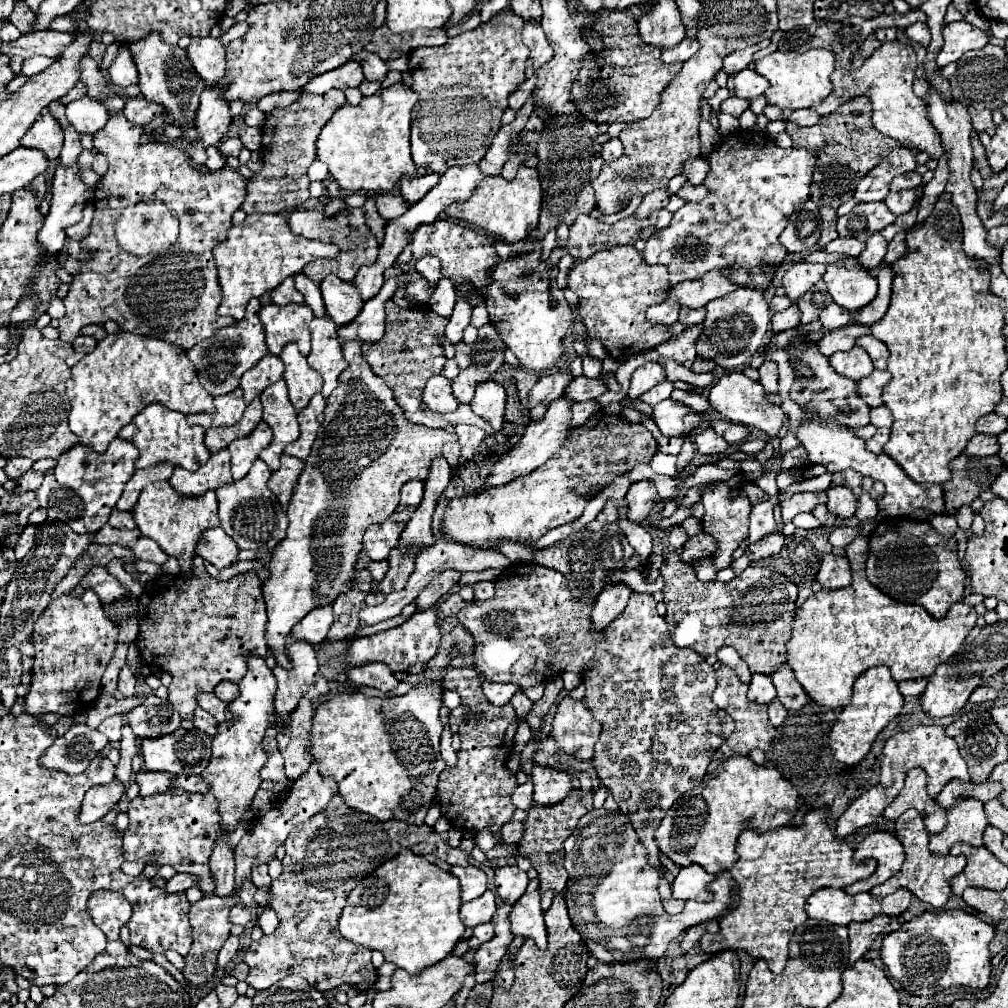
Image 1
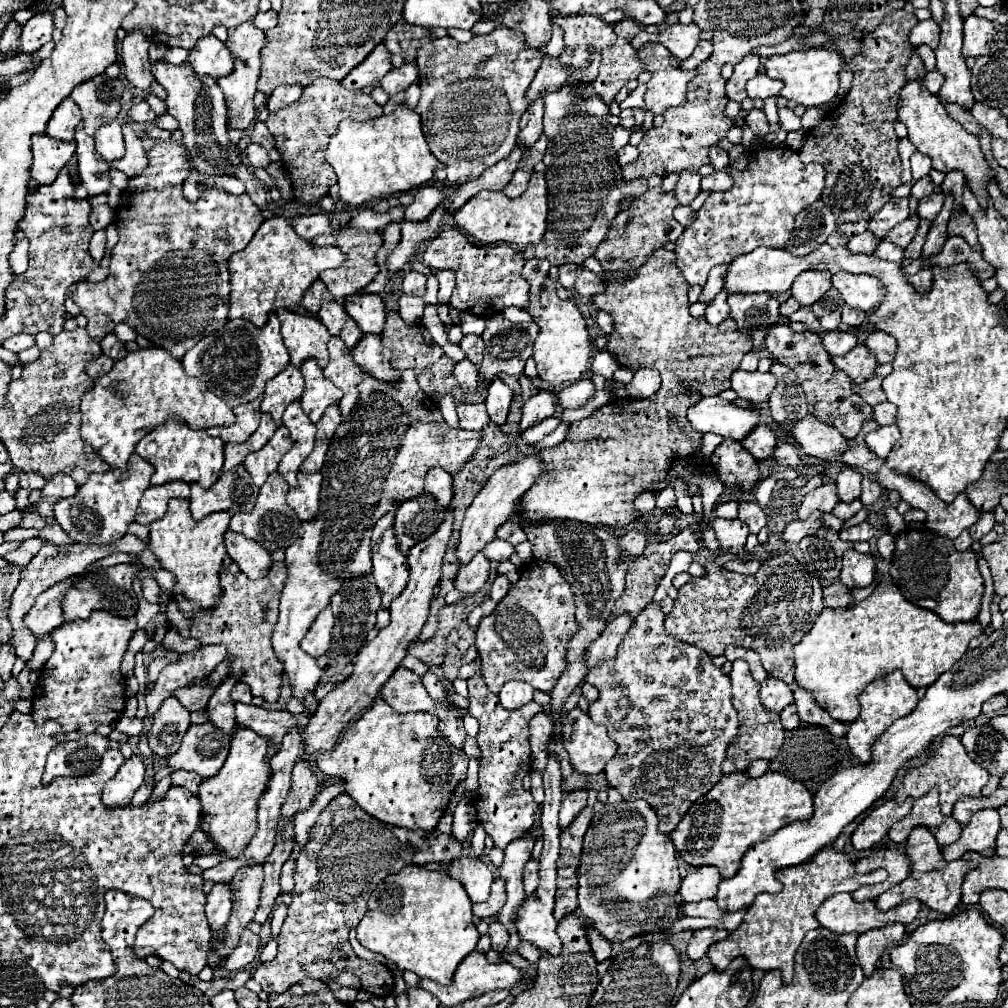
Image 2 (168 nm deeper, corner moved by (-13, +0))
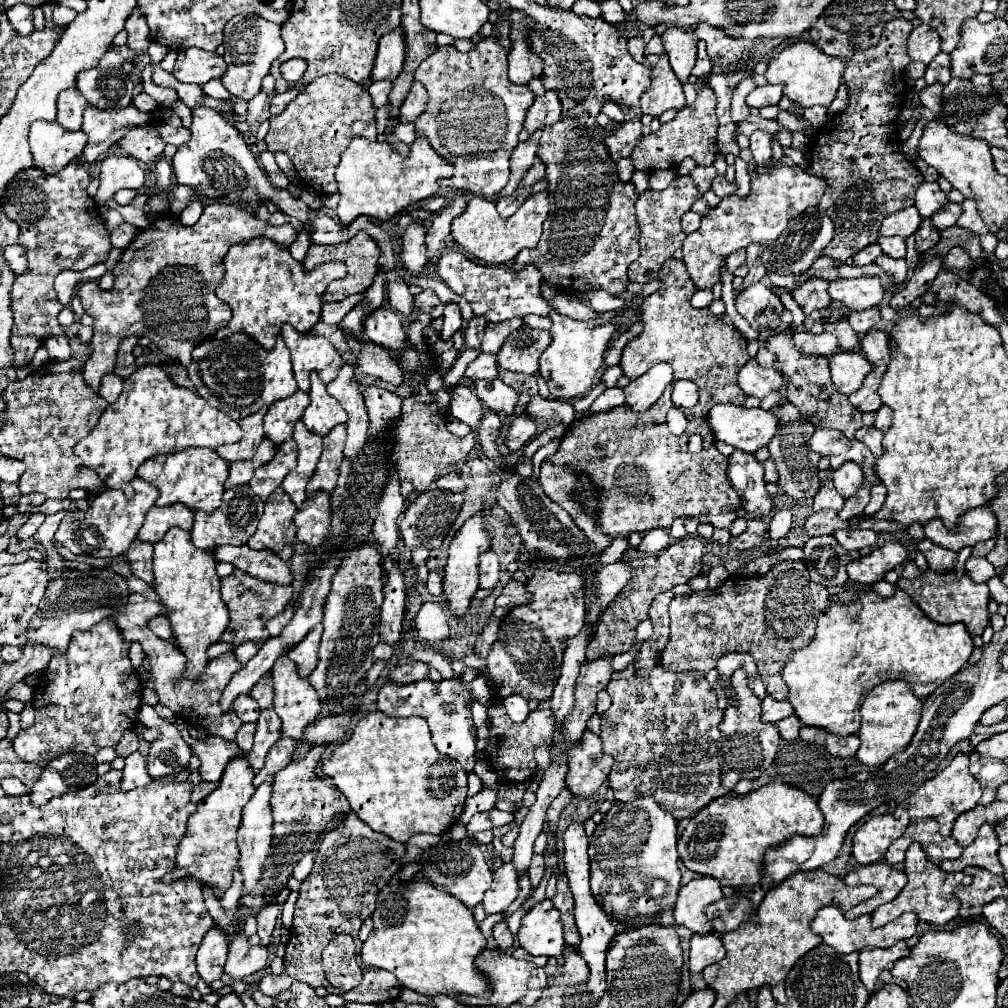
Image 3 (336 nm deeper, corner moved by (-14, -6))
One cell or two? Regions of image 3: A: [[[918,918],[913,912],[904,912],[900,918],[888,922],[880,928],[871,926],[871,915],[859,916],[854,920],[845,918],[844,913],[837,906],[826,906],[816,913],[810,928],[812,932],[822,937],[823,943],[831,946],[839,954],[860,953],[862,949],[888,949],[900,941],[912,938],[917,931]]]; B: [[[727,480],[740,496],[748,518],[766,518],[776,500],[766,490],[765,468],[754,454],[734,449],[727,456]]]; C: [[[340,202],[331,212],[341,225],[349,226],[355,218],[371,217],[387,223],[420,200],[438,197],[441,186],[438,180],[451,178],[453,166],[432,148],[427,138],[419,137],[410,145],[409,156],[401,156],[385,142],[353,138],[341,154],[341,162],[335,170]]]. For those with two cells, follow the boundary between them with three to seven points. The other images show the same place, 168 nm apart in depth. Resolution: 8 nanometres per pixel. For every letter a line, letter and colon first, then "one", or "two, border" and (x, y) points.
A: one
B: one
C: one

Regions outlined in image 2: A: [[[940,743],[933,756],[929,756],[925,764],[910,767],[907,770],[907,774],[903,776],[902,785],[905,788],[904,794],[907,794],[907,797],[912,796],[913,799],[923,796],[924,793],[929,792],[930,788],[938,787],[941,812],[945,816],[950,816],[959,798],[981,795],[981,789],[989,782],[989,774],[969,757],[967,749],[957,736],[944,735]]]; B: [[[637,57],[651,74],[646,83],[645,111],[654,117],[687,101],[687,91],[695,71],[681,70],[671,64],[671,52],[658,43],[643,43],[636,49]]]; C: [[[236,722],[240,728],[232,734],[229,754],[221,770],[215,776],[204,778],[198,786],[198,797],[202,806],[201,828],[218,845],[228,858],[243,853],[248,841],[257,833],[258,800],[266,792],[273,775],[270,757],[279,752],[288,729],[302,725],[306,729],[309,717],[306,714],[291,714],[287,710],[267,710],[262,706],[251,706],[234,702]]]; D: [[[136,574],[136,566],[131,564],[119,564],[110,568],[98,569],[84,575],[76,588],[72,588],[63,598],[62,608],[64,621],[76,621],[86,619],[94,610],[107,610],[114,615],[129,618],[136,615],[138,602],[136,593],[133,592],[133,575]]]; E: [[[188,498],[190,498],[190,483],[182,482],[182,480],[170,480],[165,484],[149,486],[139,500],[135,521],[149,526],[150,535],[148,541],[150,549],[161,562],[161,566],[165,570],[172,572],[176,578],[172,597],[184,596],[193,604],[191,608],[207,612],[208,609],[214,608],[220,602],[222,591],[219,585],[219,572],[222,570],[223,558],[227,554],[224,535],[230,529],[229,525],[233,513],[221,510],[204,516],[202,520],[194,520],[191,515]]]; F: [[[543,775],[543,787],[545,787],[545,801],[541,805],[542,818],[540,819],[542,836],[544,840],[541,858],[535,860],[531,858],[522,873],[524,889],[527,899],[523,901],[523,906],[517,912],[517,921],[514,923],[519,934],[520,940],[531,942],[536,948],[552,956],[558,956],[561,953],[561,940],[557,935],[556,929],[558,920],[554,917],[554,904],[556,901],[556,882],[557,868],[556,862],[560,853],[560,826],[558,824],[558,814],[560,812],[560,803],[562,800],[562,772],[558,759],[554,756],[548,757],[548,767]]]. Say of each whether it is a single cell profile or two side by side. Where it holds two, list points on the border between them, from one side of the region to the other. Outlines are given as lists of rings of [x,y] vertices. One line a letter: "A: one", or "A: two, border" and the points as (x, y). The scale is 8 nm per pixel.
A: one
B: one
C: two, border (240, 727), (245, 726), (256, 731), (267, 741), (269, 757)
D: one
E: two, border (187, 499), (174, 497), (167, 504), (163, 514), (148, 525)
F: two, border (538, 860), (538, 885), (528, 896)

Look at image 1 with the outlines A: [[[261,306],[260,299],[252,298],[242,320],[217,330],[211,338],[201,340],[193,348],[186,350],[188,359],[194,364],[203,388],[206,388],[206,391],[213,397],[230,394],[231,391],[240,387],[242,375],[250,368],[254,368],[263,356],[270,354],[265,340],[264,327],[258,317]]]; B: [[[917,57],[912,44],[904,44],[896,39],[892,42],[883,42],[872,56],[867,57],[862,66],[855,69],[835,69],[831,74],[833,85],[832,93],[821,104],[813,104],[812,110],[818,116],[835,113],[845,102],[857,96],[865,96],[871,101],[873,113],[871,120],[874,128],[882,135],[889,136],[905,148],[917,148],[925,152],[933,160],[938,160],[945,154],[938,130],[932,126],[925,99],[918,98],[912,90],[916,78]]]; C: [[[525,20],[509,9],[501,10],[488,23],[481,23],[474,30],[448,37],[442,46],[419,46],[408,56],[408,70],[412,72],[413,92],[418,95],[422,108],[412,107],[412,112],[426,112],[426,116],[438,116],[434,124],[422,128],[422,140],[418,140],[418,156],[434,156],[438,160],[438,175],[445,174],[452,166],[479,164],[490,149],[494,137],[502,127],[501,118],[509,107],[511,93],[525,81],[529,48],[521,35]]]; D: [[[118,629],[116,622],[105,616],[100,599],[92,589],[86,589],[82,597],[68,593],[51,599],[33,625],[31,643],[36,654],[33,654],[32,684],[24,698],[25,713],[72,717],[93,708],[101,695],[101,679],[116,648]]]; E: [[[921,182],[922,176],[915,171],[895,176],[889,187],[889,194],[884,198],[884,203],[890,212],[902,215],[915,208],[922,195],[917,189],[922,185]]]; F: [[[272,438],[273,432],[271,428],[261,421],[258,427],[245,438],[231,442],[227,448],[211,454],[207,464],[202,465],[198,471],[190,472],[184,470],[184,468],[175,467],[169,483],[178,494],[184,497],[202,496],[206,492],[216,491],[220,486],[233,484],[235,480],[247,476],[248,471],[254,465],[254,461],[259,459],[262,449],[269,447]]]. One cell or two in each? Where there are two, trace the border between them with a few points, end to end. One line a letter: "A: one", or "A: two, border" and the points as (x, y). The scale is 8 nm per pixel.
A: one
B: one
C: one
D: one
E: two, border (916, 189), (902, 189), (889, 191)
F: two, border (227, 446), (230, 455), (230, 473), (234, 480)

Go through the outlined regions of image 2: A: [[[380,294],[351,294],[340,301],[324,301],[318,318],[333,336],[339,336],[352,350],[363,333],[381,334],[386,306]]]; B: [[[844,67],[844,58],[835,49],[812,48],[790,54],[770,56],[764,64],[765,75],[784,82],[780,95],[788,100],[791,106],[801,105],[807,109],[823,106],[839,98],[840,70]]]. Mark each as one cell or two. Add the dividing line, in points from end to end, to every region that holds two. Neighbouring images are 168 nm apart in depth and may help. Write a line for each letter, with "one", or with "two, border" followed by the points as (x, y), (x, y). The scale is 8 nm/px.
A: two, border (341, 302), (344, 311), (363, 332)
B: one

